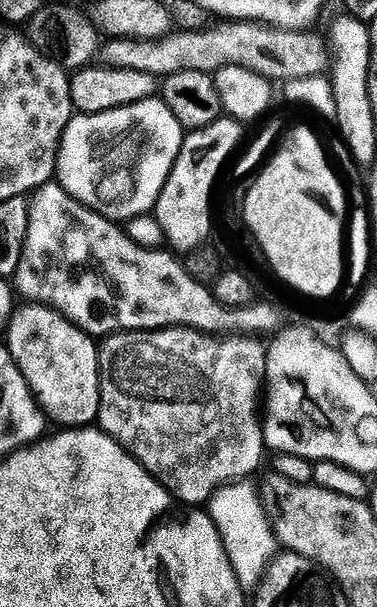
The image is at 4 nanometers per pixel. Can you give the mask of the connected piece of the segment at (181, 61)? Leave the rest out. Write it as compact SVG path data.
M228 20L223 26L223 29L216 26L202 31L181 29L155 42L118 38L107 43L102 62L104 58L103 65L113 70L133 70L157 76L178 72L206 72L214 76L227 66L241 66L269 80L318 76L329 69L329 51L322 45L321 37L319 40L312 34L314 32L278 30L274 26L243 20Z

